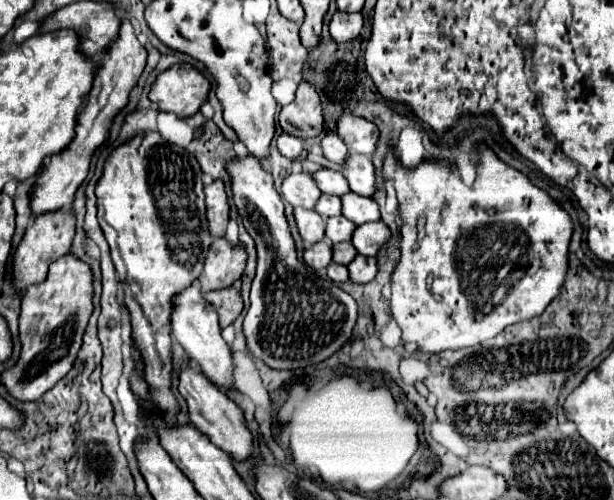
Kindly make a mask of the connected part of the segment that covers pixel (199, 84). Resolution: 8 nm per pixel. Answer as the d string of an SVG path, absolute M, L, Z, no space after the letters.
M173 64L155 78L149 100L157 110L189 118L199 112L203 102L207 102L209 88L209 82L193 66Z

